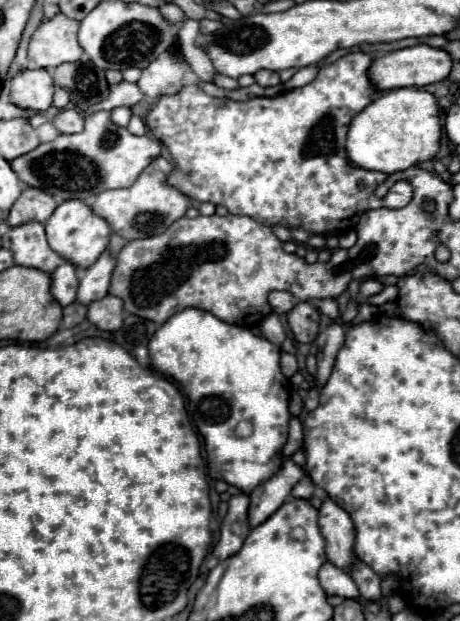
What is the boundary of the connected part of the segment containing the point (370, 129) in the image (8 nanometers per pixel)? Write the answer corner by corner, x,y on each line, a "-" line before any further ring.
420,88
390,90
386,94
378,94
352,118
348,126
346,152
348,158
364,170
394,174
434,158
440,148
440,134
440,106
430,92

